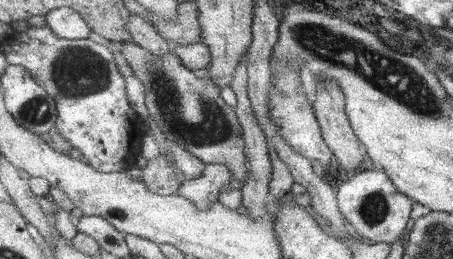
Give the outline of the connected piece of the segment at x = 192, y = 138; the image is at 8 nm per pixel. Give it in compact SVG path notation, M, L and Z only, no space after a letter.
M124 43L121 53L126 59L127 64L133 73L141 80L145 92L145 105L149 111L149 118L157 122L159 129L165 135L167 141L176 141L180 147L184 147L199 157L205 164L226 164L232 170L232 177L235 186L246 184L246 155L244 155L244 131L241 127L237 110L220 95L221 87L214 84L214 80L208 77L200 78L194 75L194 71L188 69L188 66L180 60L180 57L173 51L168 52L166 56L155 56L152 52L144 49L144 46L136 43Z

